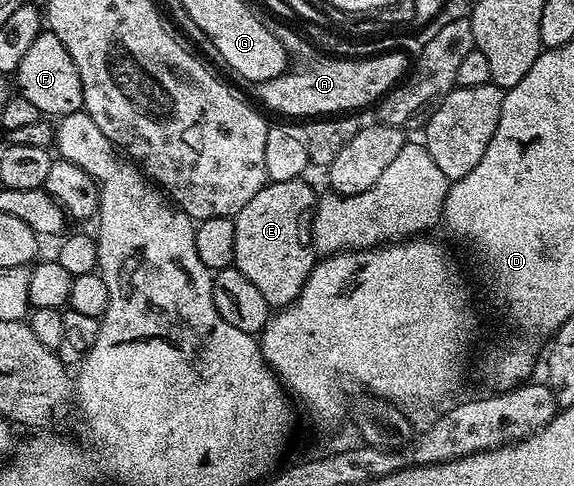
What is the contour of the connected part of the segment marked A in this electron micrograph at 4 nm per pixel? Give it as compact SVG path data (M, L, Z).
M280 23L274 34L287 52L290 68L277 78L263 80L257 86L258 103L264 109L272 108L283 118L324 118L332 114L351 114L366 104L374 105L406 77L409 71L408 53L382 52L363 59L336 58L312 49L293 29L290 23Z

